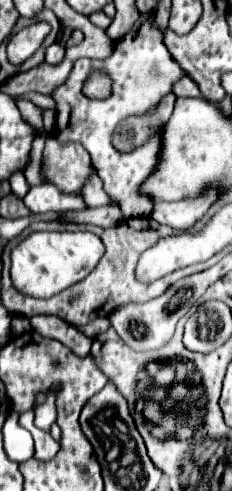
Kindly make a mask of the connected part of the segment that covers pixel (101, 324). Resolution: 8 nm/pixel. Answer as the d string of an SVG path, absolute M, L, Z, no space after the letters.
M108 316L106 317L96 317L90 323L85 326L80 326L77 329L84 333L87 337L91 339L95 338L98 334L105 332L111 327L110 320Z

